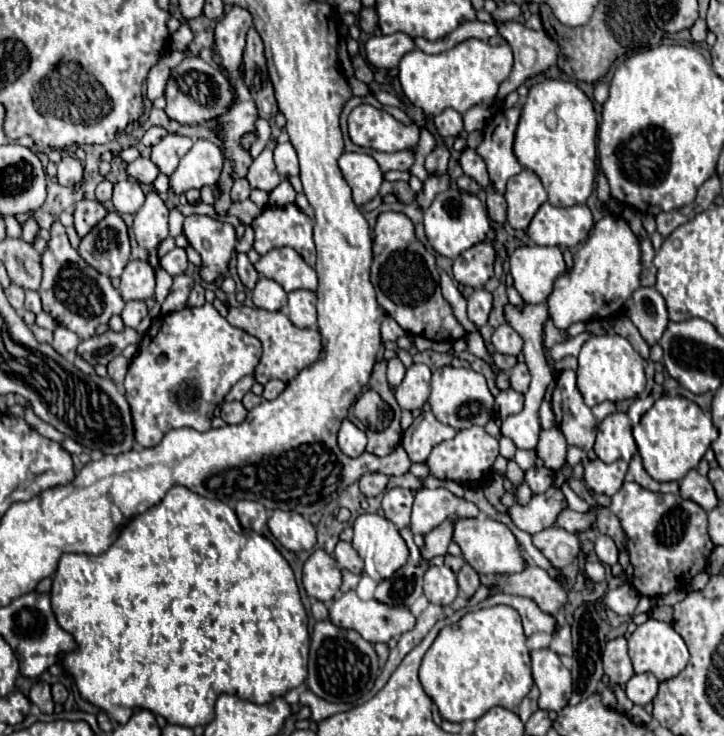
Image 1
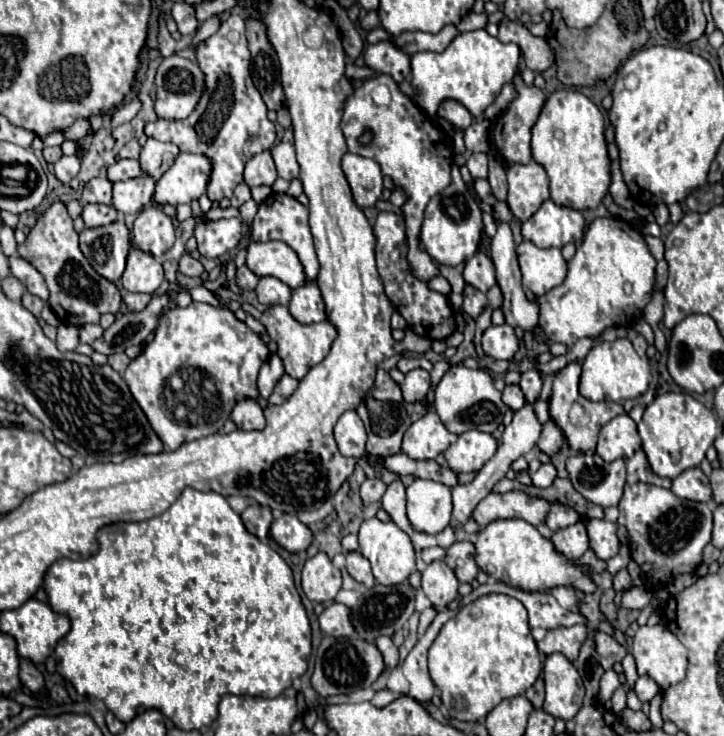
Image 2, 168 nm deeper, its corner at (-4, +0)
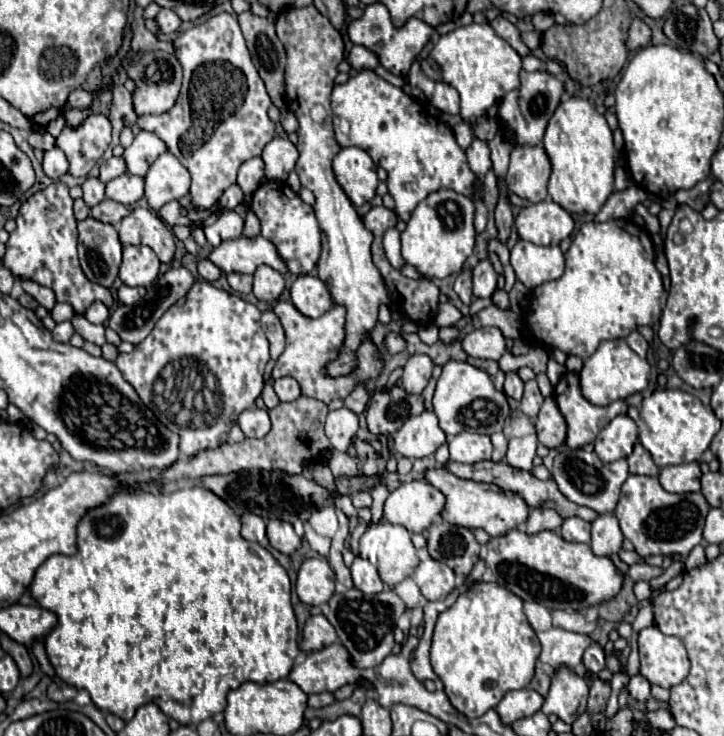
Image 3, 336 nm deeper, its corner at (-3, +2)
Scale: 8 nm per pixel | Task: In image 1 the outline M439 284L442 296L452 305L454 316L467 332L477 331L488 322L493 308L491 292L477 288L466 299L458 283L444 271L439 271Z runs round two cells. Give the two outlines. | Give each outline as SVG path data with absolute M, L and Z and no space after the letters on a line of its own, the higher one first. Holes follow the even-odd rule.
M439 271L439 284L442 292L442 296L452 305L453 314L458 319L458 322L462 324L462 327L467 332L477 331L476 325L468 319L467 316L467 299L461 294L461 288L458 283L450 277L448 273Z
M484 288L474 289L468 296L466 307L468 319L479 329L488 322L493 308L493 295Z

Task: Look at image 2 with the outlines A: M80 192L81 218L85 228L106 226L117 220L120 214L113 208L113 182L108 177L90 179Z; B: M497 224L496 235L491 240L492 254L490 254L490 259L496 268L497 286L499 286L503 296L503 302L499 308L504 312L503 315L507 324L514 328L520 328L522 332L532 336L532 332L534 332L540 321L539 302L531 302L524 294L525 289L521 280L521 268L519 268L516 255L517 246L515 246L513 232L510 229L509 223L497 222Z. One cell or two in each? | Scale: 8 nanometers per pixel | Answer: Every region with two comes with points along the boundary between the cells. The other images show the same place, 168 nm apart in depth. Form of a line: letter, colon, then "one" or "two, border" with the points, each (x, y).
A: two, border (83, 205), (90, 202), (112, 205)
B: one

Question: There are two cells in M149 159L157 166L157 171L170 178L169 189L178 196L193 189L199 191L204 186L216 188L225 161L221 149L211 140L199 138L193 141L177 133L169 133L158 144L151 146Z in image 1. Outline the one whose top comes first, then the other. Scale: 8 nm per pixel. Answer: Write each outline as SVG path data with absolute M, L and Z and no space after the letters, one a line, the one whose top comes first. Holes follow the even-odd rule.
M169 133L161 139L158 144L151 146L150 160L157 171L170 177L176 170L177 164L184 157L184 154L193 146L193 140L182 134Z
M199 138L193 141L192 148L170 174L169 189L180 196L193 189L199 191L204 186L216 188L224 161L221 149L211 140Z

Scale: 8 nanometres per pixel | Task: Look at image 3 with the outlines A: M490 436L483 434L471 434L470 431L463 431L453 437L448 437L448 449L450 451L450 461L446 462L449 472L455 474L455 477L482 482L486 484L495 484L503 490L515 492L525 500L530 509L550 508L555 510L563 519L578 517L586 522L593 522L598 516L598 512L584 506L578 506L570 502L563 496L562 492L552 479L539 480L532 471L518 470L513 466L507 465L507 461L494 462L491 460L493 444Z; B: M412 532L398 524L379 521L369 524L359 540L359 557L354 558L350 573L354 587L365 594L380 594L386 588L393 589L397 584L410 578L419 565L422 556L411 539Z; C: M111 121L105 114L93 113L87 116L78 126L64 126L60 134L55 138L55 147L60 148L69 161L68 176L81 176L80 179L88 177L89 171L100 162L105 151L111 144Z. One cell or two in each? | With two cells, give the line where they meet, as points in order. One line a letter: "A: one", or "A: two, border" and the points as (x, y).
A: two, border (490, 459), (482, 459), (473, 463), (450, 461)
B: two, border (359, 557), (366, 559), (376, 569), (378, 576), (387, 587)
C: one

